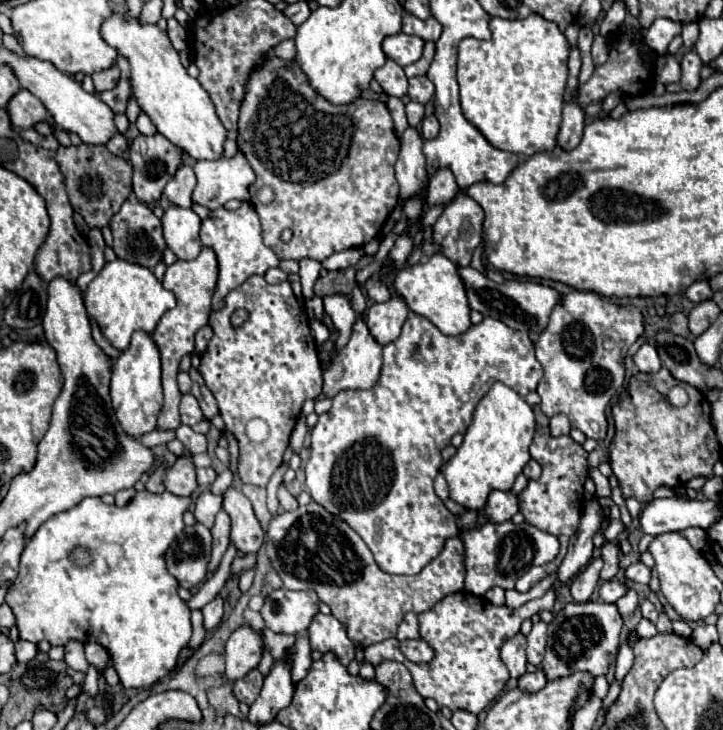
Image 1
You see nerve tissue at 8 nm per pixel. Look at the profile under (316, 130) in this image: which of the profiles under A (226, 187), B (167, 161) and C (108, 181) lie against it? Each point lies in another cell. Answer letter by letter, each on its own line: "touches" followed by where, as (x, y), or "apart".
A: touches (252, 170)
B: apart
C: apart

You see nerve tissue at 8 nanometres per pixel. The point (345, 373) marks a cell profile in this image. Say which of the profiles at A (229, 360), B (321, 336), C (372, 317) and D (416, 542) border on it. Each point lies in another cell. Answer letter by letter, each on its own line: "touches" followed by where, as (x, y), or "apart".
A: touches (322, 378)
B: apart
C: touches (370, 332)
D: touches (371, 386)

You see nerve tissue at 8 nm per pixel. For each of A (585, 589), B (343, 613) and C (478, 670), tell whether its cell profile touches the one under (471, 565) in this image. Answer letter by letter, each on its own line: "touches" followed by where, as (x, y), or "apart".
A: apart
B: touches (463, 562)
C: touches (473, 594)

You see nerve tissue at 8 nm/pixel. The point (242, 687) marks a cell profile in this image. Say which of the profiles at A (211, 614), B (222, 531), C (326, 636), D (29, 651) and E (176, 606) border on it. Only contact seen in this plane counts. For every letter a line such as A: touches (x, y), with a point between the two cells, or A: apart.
A: apart
B: apart
C: apart
D: apart
E: apart

